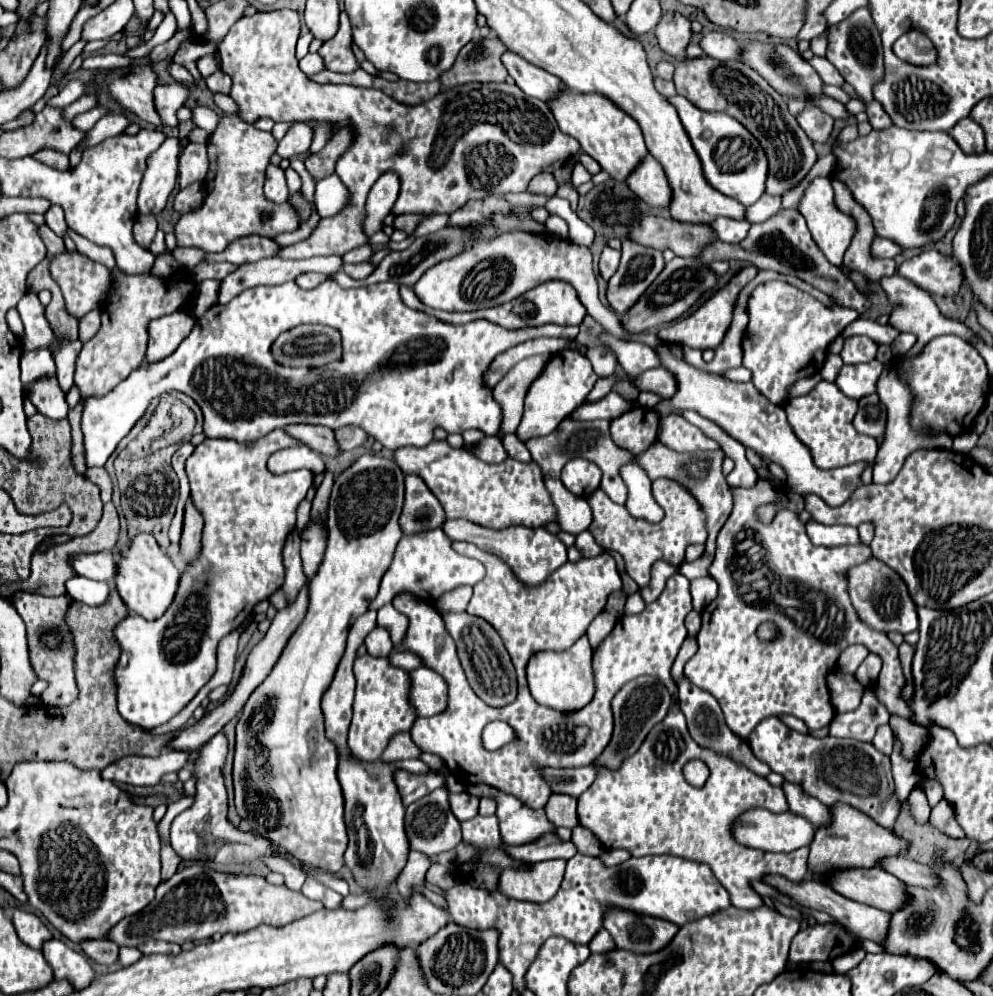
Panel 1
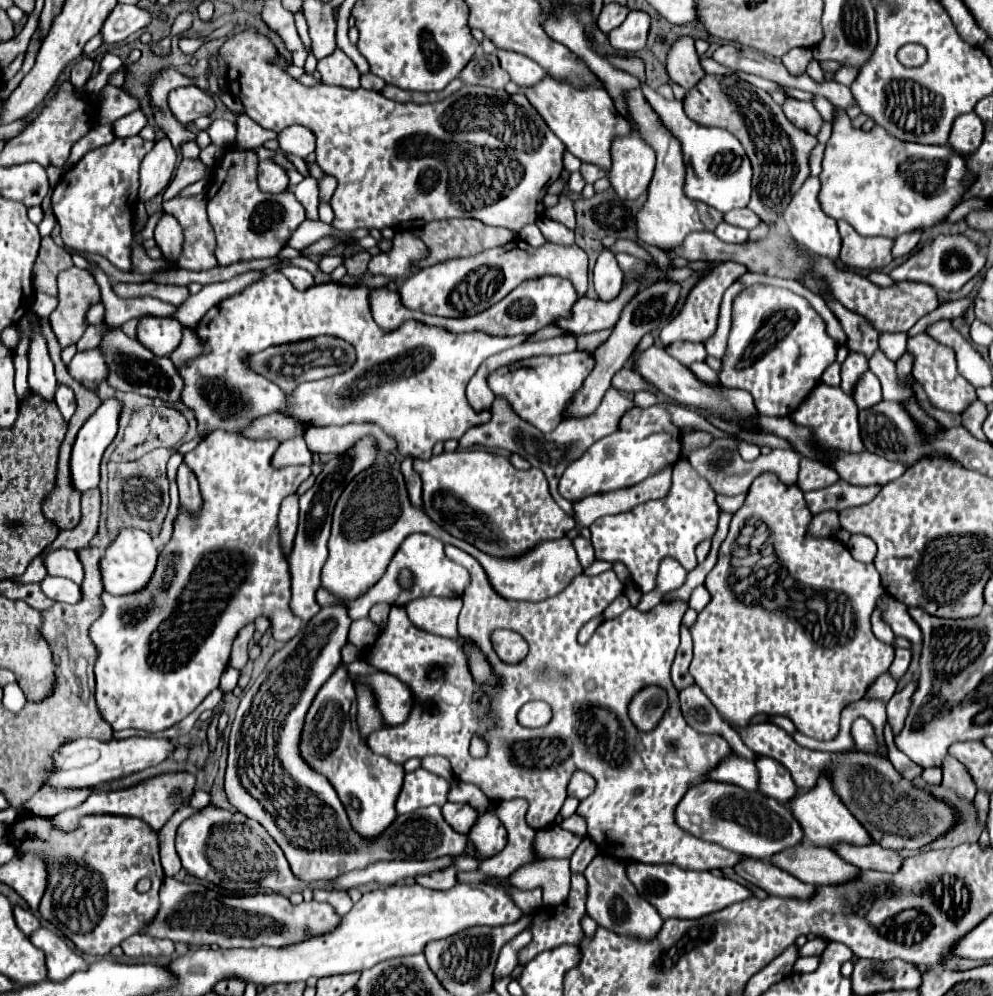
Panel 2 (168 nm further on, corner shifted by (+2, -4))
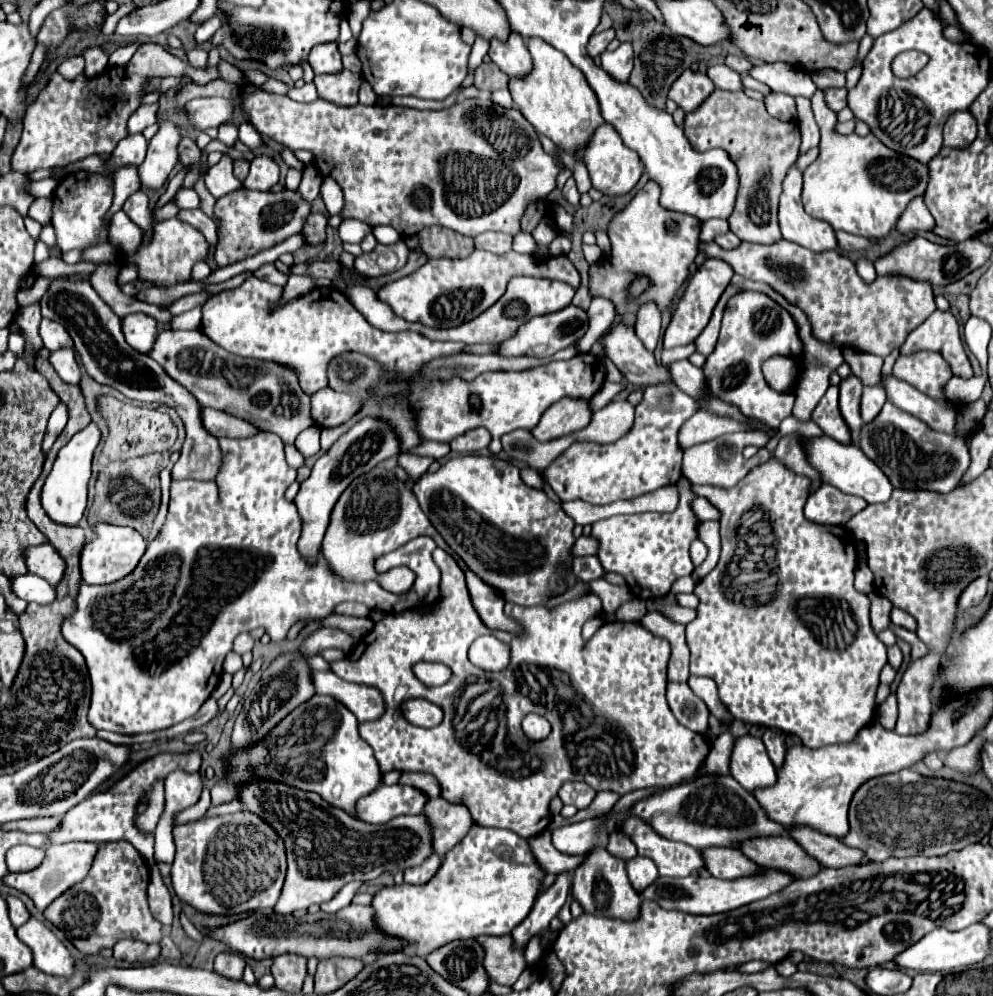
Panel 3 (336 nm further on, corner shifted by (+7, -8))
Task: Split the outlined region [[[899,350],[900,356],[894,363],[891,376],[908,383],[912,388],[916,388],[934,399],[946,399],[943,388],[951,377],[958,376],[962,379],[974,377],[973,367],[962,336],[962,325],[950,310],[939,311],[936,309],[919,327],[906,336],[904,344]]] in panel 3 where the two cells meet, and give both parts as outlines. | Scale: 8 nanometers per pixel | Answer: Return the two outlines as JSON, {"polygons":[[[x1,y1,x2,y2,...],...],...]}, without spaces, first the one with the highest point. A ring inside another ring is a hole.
{"polygons":[[[936,309,919,327,906,336,899,350,900,355,905,356,919,351,938,352,948,363,953,376,962,379,974,377,962,336,962,325,950,310]],[[919,351,907,356,900,355,894,363,891,376,929,397,945,400,943,388,953,373,938,352]]]}

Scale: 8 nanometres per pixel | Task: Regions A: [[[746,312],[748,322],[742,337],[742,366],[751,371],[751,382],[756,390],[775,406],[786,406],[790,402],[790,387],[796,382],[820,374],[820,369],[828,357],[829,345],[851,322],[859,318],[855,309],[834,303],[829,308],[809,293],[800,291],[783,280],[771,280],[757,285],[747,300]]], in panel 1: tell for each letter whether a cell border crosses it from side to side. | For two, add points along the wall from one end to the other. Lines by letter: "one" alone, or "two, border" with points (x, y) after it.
A: one

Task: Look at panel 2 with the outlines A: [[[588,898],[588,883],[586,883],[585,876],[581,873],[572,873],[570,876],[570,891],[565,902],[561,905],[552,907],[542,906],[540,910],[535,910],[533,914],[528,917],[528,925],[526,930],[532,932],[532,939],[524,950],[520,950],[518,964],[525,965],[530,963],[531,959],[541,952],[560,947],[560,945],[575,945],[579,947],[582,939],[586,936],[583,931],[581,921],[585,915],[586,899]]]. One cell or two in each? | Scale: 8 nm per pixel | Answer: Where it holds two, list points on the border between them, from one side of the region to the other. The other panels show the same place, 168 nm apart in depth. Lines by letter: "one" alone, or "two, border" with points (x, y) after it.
A: one

